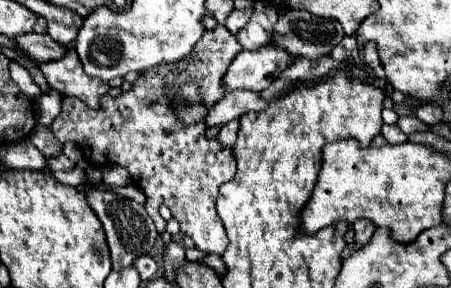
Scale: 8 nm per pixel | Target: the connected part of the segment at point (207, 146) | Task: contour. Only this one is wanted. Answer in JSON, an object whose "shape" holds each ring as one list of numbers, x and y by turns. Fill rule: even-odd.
{"shape":[[217,25,215,29,205,31,205,37,201,37,189,57,143,71,129,93,121,93,119,97,105,93,97,111,73,97,63,97,61,113,51,123,51,131,57,141,61,141,61,145,69,141,81,145,83,155,91,165,95,165,95,159,101,161,103,157,103,161,107,159,111,165,127,169,133,183,139,185,147,195,145,209,153,223,163,229,159,205,165,203,173,217,181,223,181,233,191,235,195,247,205,253,223,253,227,249,227,235,223,221,215,211,215,201,221,183,229,181,235,173,235,159,231,149,223,149,217,139,205,137,205,121,199,121,191,127,185,127,181,121,177,121,161,89,195,81,199,83,205,105,211,107,225,95,221,85,223,75,241,49,243,47,235,35,229,33,227,27]]}

